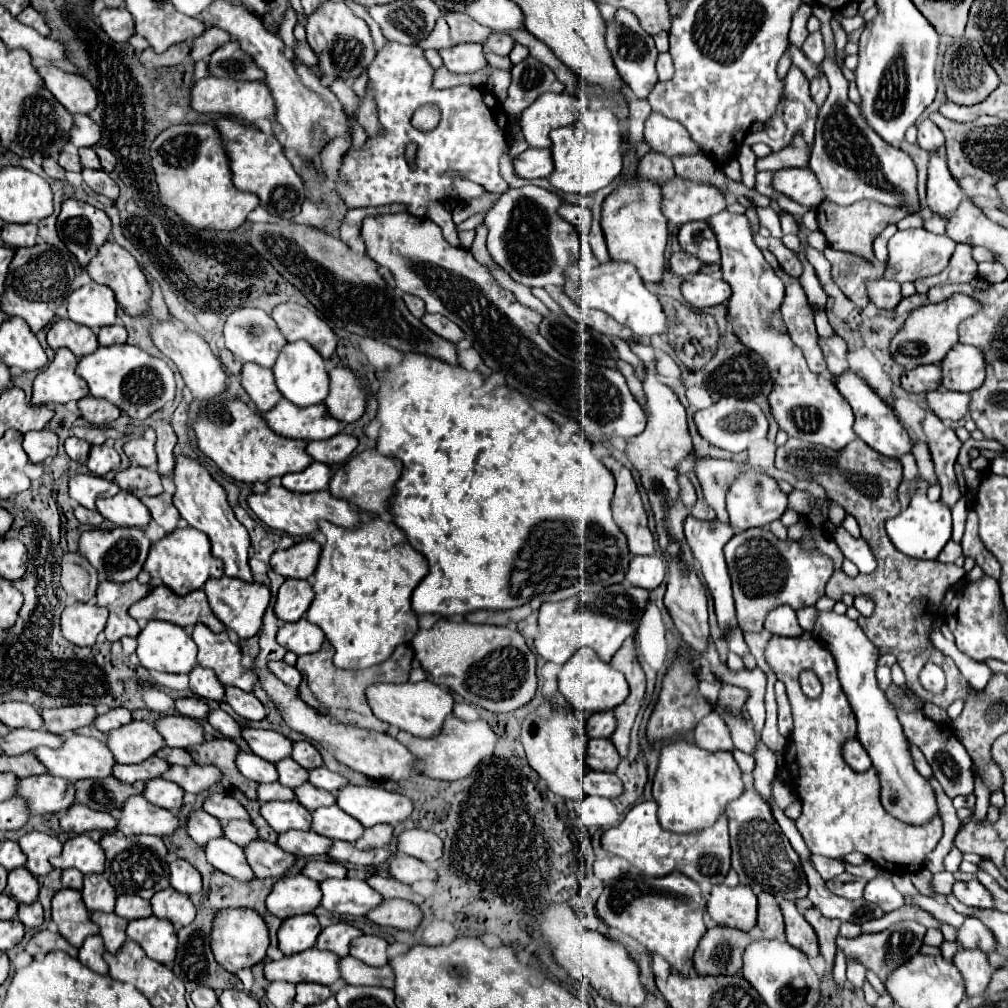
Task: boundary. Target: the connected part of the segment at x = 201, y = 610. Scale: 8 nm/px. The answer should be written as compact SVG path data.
M157 586L147 598L135 602L129 608L129 614L139 620L167 620L177 626L195 626L197 622L211 628L211 632L223 632L225 624L215 618L209 608L207 596L203 590L193 590L187 596L177 596L167 586Z

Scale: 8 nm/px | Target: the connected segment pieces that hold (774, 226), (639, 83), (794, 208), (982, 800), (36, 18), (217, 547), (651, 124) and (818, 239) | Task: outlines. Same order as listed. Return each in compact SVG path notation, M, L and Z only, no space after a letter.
M755 206L755 210L757 210L757 216L759 216L759 224L765 226L771 232L771 236L781 238L783 232L779 228L779 216L777 216L777 212L773 208L761 208L761 206Z
M617 10L615 20L607 22L607 44L613 54L613 62L621 74L621 78L625 80L625 84L631 88L631 92L637 98L647 98L649 92L653 90L653 86L657 84L655 62L657 62L659 52L655 48L653 38L649 34L645 34L645 30L641 30L641 26L637 24L637 18L629 10Z
M777 194L777 202L779 202L779 206L781 206L781 210L785 210L785 212L789 212L789 214L793 214L793 216L797 216L797 214L805 214L805 212L809 212L811 208L805 208L805 206L801 206L801 204L797 204L795 201L787 198L787 196L783 194Z
M977 776L977 780L975 780L975 796L977 796L977 804L975 804L973 820L975 820L975 822L985 822L987 810L989 810L989 790L987 790L987 786L981 782L979 776Z
M31 6L29 8L25 8L19 16L17 16L17 20L19 22L23 22L23 24L27 24L27 26L33 26L39 34L43 34L43 36L49 36L49 26L45 24L45 20L43 20L43 16L37 12L37 10L33 10Z
M177 456L175 464L175 486L177 492L173 496L173 504L179 510L181 518L187 520L189 526L205 532L211 540L213 546L213 556L223 562L225 574L231 578L241 578L245 582L253 582L251 568L247 564L247 552L249 552L249 532L241 522L237 522L229 502L227 502L227 492L225 488L211 478L211 474L193 458L189 456Z
M651 112L645 120L645 140L649 142L651 150L663 152L669 158L683 152L695 152L697 148L679 122L657 112Z
M805 230L805 238L807 238L807 242L815 248L815 250L825 250L825 246L827 246L827 240L825 240L825 236L821 234L821 232L811 232L811 230Z

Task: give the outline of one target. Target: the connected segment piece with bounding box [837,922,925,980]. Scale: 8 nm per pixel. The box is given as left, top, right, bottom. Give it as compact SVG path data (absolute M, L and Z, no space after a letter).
M897 922L895 926L877 932L877 934L861 934L853 940L849 938L837 938L837 948L841 948L845 952L847 958L855 958L859 960L865 968L871 968L881 980L885 980L889 976L889 972L895 970L895 966L901 966L903 962L907 962L911 956L915 956L923 944L923 936L925 936L925 928L917 922Z

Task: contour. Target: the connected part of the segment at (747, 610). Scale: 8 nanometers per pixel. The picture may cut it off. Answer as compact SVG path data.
M749 528L735 534L723 550L733 584L735 614L743 632L761 632L769 610L775 610L781 604L787 604L793 610L815 606L825 594L825 584L833 574L833 560L829 556L819 550L817 554L805 554L799 542L779 540L765 528Z

